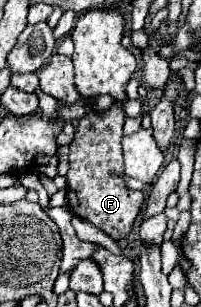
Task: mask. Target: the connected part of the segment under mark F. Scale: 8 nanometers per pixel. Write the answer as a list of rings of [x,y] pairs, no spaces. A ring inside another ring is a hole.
[[[118,105],[102,113],[94,113],[90,109],[78,125],[74,141],[70,145],[70,169],[68,169],[68,205],[72,213],[94,223],[112,239],[124,239],[134,219],[138,217],[144,195],[142,191],[132,191],[126,187],[124,179],[116,173],[124,173],[122,165],[122,127],[124,127],[124,111]]]

